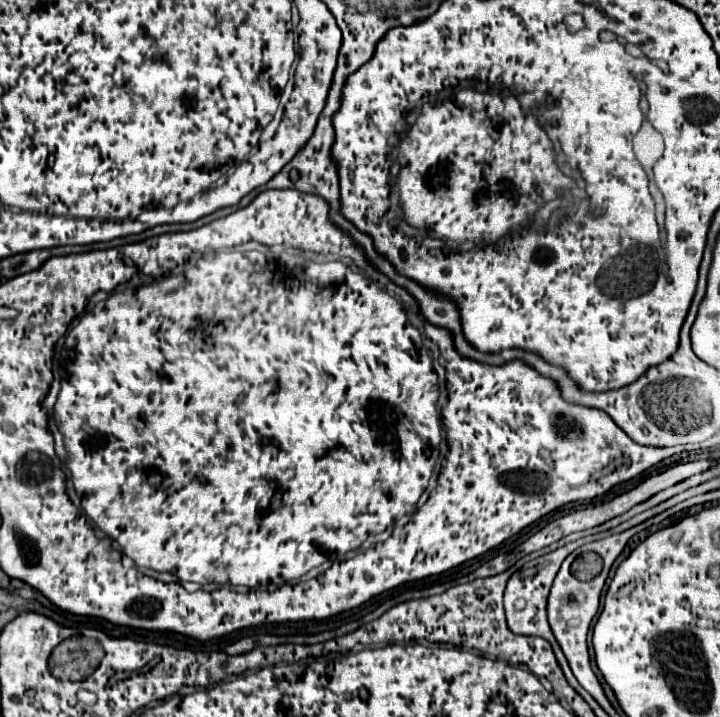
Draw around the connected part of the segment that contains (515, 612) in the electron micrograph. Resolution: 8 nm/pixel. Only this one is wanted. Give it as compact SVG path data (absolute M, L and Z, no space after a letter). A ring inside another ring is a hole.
M575 541L575 543L569 543L569 545L565 545L565 547L557 549L557 551L547 553L547 555L535 559L535 561L529 561L521 571L513 573L513 577L509 579L507 589L505 589L505 613L507 613L507 625L509 625L509 629L511 629L513 633L517 633L517 635L539 635L539 637L547 639L547 641L551 643L553 651L555 651L555 657L557 657L557 661L559 661L559 665L561 665L561 669L563 669L563 673L565 673L565 677L567 677L567 681L569 681L569 685L571 685L575 691L581 691L581 685L579 685L577 679L573 677L573 673L571 673L571 669L569 669L569 665L567 665L567 659L565 659L565 655L563 655L561 647L557 645L557 641L555 641L555 637L553 637L553 631L551 631L551 627L549 627L549 623L547 623L547 597L549 597L549 589L551 589L551 585L553 585L553 579L555 579L559 567L561 567L561 563L565 561L565 557L567 557L569 553L573 553L573 551L575 551L579 545L583 545L583 543L585 543L585 541ZM517 599L525 599L525 603L527 603L525 609L515 609L515 601L517 601Z

